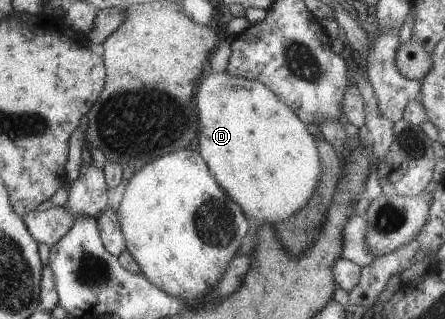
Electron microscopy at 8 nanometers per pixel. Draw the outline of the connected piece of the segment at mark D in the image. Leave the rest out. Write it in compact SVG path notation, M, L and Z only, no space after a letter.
M206 70L197 83L194 95L199 124L197 150L225 194L259 224L284 221L303 208L316 189L320 158L314 136L307 131L306 124L299 120L296 112L281 102L270 88L253 79Z

